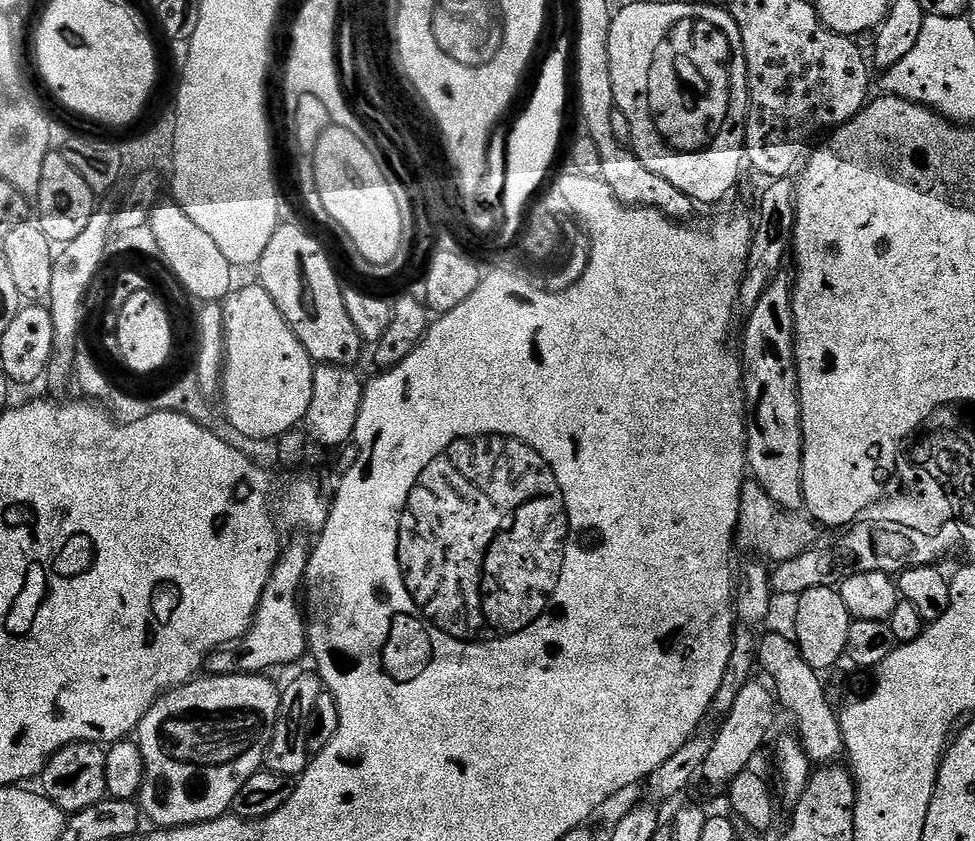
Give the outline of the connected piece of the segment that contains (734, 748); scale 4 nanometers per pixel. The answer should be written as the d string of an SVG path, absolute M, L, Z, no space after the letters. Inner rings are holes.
M753 678L739 691L734 706L728 716L724 717L720 730L716 730L710 746L710 754L700 767L699 779L705 780L712 788L727 789L749 767L748 763L760 752L768 731L776 724L776 708L778 697L767 683ZM768 687L768 688L767 688Z

